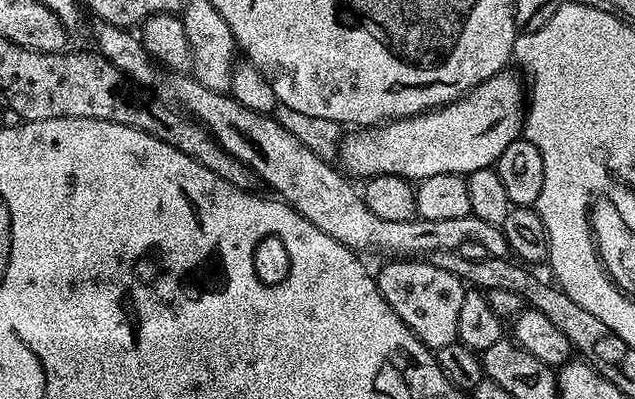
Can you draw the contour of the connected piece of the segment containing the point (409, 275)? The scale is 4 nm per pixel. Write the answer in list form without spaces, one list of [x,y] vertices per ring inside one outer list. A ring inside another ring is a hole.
[[[391,258],[380,272],[377,283],[385,302],[393,306],[397,318],[409,326],[409,330],[425,347],[438,350],[457,340],[457,318],[461,315],[461,302],[465,280],[458,272],[441,270],[423,258]]]

